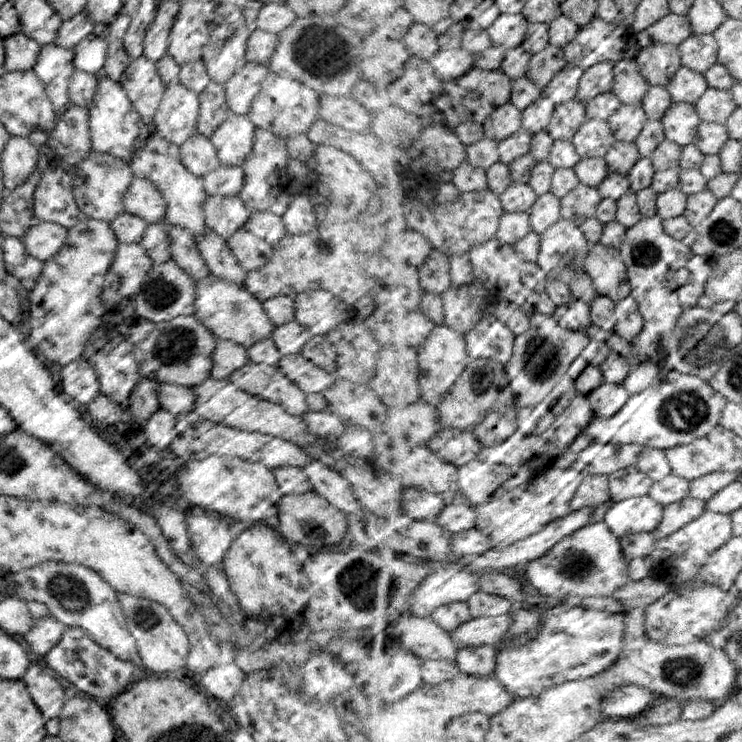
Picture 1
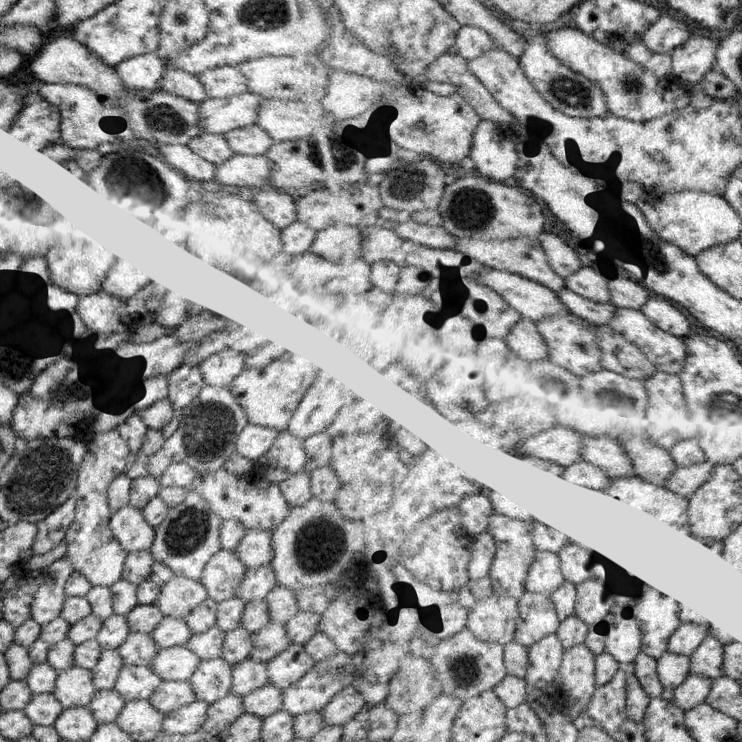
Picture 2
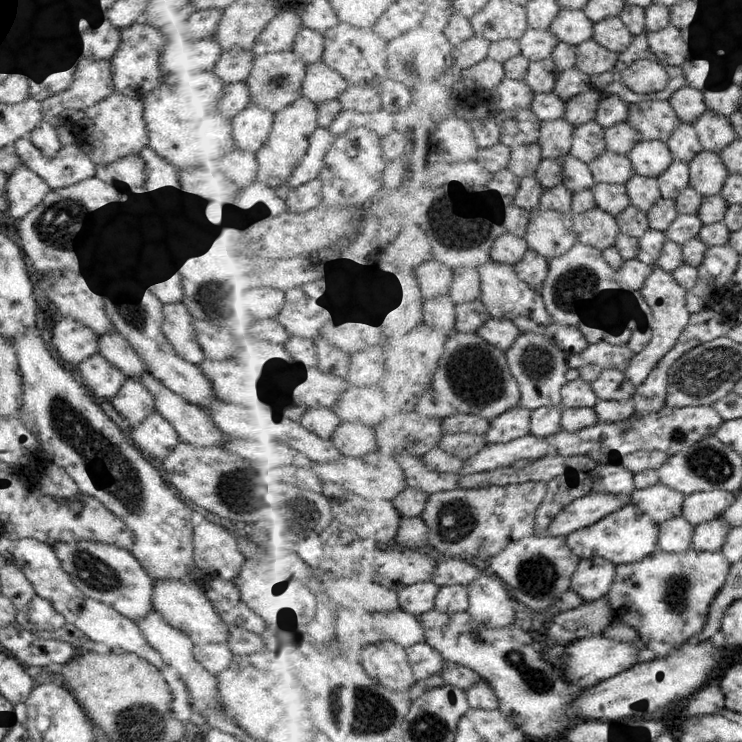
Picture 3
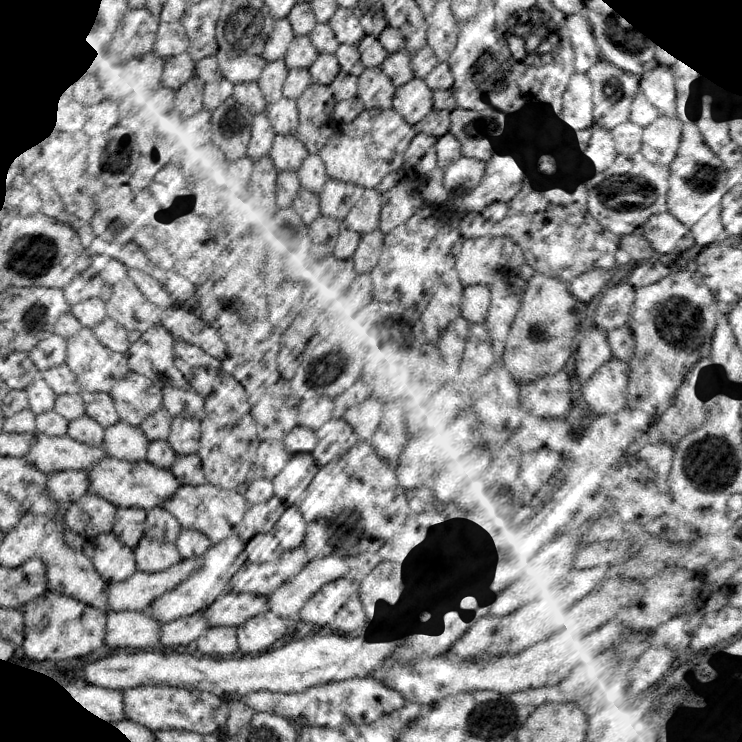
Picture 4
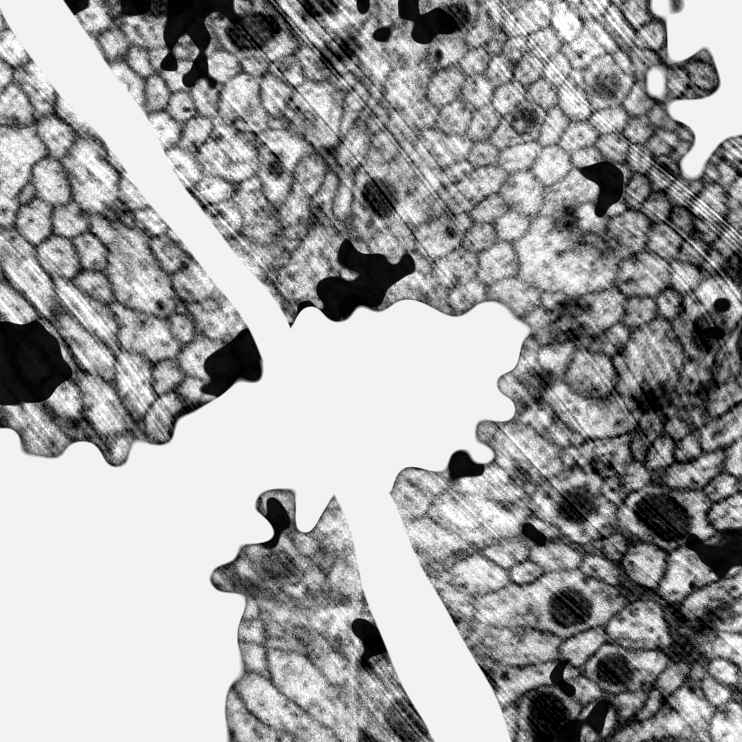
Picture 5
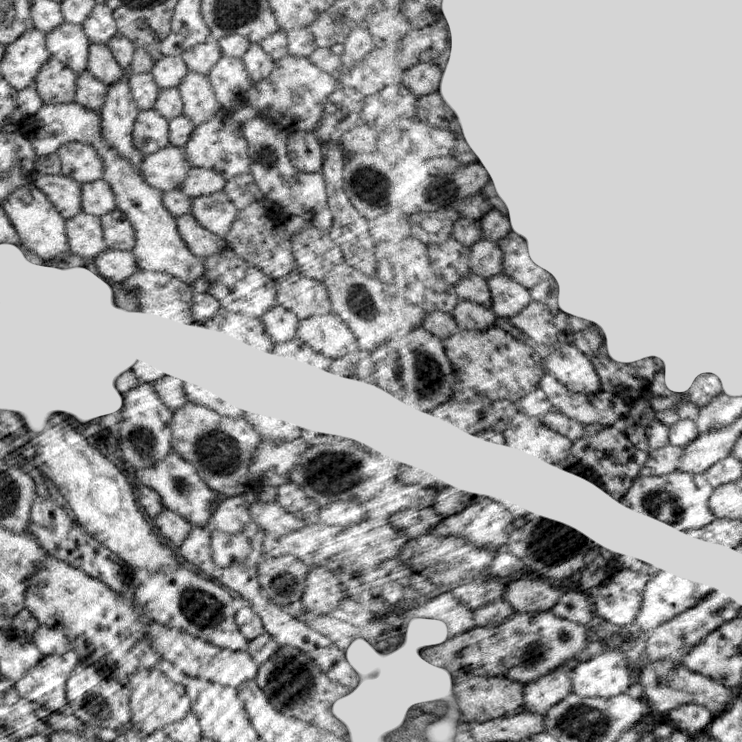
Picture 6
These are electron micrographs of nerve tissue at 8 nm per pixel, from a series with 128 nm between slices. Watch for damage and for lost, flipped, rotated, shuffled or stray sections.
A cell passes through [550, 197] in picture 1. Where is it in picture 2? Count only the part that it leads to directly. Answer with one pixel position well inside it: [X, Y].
[221, 573]

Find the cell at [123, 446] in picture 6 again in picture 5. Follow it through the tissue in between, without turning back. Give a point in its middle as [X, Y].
[132, 378]

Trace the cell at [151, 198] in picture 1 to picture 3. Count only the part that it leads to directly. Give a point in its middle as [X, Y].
[127, 173]

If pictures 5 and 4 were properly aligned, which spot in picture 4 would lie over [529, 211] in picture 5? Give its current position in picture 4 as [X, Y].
[311, 160]

